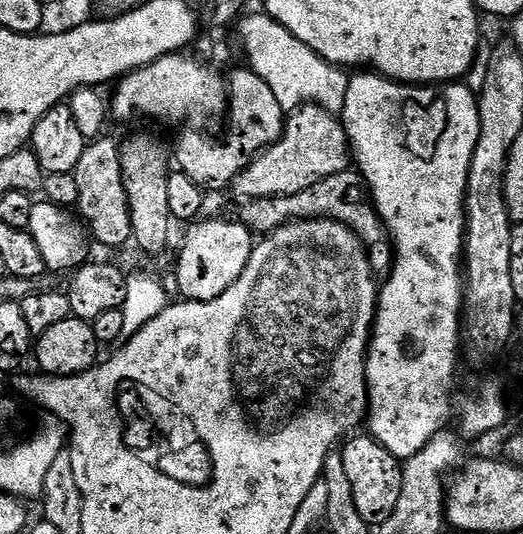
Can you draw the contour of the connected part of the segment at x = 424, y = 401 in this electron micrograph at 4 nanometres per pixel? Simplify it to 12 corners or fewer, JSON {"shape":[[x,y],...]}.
{"shape":[[349,78],[352,160],[393,241],[367,429],[415,456],[463,357],[465,83]]}

